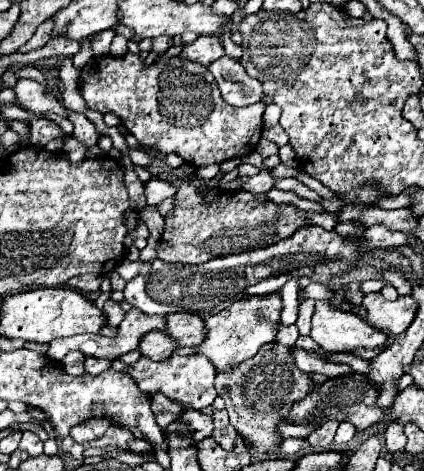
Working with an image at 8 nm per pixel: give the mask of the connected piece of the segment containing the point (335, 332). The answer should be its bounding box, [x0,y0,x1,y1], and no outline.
[309,302,387,352]

